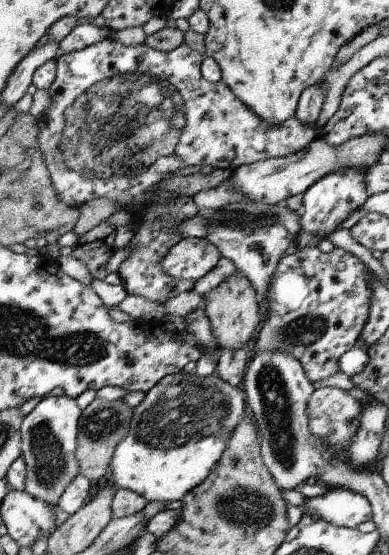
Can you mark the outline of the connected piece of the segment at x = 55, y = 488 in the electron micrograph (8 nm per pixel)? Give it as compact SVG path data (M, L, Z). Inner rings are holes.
M50 396L42 398L37 406L24 417L20 427L21 457L25 459L28 472L25 478L25 491L34 498L42 499L42 502L57 503L68 483L79 473L75 452L77 449L77 436L79 433L78 422L83 409L78 406L79 399L62 396Z

